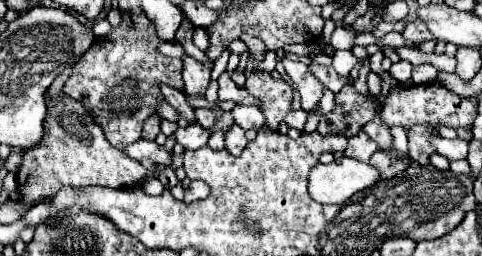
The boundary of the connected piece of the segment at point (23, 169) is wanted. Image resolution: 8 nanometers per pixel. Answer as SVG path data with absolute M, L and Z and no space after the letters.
M60 94L56 102L48 98L48 116L44 126L48 128L46 138L36 148L28 148L22 154L22 164L16 174L20 204L34 204L40 198L46 198L58 190L58 186L108 186L108 188L134 188L144 178L148 178L148 170L130 158L124 156L122 150L114 148L100 126L92 122L90 114L80 102L66 98Z

